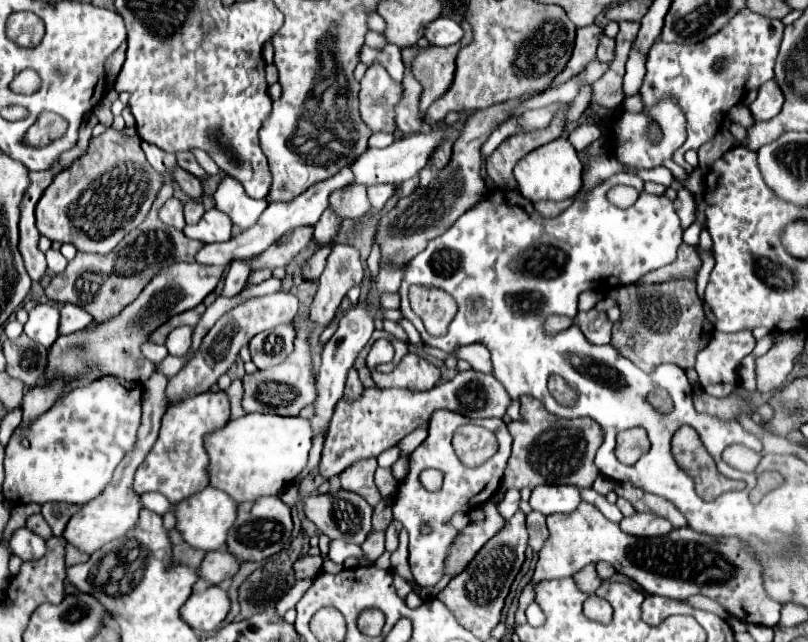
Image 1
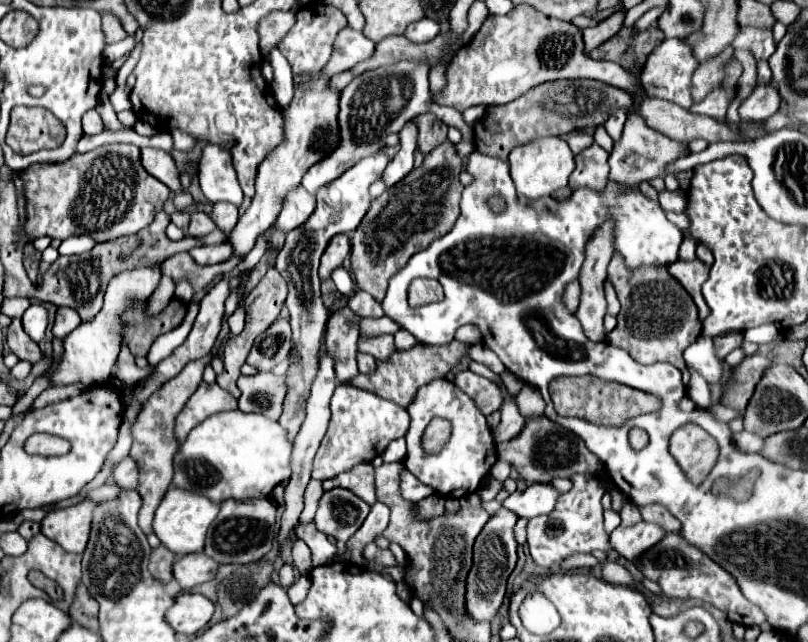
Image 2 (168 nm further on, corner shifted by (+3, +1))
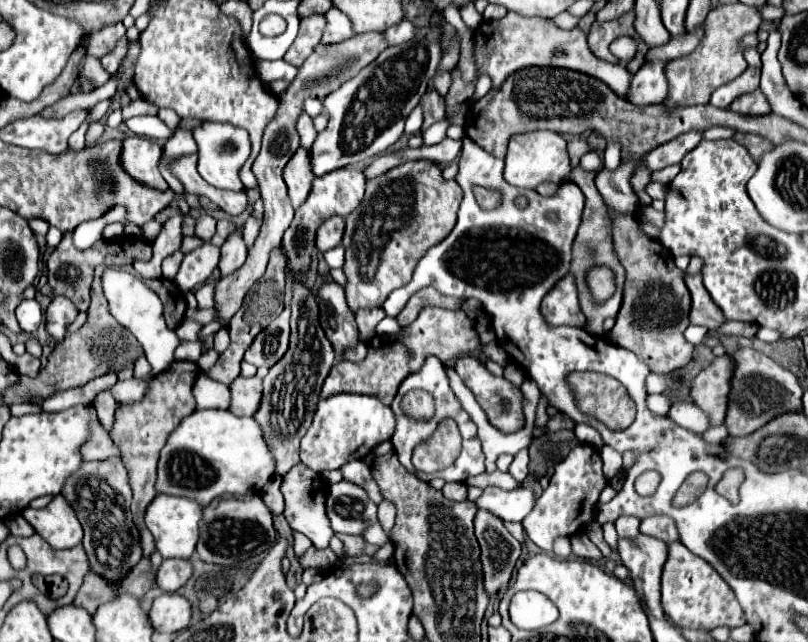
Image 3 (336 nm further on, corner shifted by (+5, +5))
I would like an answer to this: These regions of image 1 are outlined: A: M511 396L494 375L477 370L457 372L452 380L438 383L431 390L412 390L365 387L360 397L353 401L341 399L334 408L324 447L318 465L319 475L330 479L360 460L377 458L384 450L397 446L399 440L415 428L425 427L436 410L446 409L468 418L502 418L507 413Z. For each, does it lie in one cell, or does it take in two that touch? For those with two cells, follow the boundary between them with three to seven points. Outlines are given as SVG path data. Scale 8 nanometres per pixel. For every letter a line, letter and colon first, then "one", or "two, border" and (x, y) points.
A: one

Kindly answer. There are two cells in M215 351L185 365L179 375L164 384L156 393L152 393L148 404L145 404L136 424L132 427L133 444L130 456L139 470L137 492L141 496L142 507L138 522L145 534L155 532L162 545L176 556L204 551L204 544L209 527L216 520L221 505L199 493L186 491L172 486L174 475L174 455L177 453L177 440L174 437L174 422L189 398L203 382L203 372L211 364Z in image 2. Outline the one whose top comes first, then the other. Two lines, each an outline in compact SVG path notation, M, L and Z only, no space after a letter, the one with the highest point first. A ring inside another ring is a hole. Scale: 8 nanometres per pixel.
M215 351L200 357L196 361L192 361L185 365L179 375L173 377L173 380L164 384L156 393L152 393L148 404L145 404L140 416L137 416L136 424L132 427L133 444L130 450L130 456L136 462L139 470L139 486L137 492L141 496L142 507L138 522L145 534L152 533L152 523L155 512L159 503L161 503L165 493L172 486L174 475L174 455L177 453L177 440L174 437L174 422L177 414L179 414L189 398L199 388L203 382L203 372L207 365L211 364L214 357L217 356Z
M170 486L159 503L152 523L152 531L159 537L162 545L176 556L204 551L204 544L209 527L216 520L221 505L199 493Z

